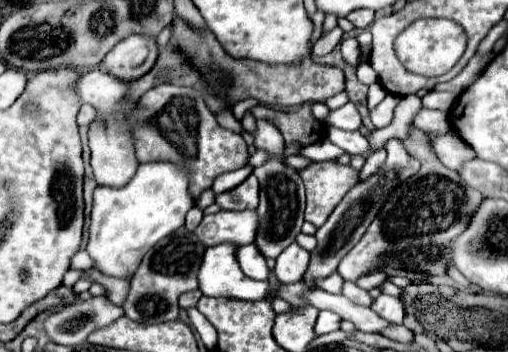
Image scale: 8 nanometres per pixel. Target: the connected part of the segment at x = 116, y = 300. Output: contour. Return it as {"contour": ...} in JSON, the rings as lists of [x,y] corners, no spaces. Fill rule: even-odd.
{"contour":[[[86,269],[82,273],[82,279],[88,277],[92,279],[92,283],[98,283],[106,289],[106,297],[114,303],[114,305],[120,305],[128,293],[128,285],[130,285],[130,279],[114,279],[114,277],[106,277],[102,275],[100,271],[96,269]]]}

